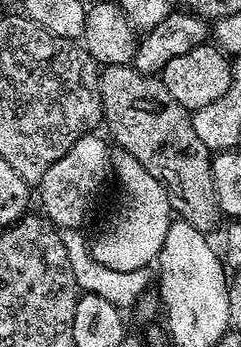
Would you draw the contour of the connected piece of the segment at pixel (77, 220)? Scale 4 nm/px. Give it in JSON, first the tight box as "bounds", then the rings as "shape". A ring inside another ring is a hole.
{"bounds":[40,134,112,228],"shape":[[[86,134],[69,149],[44,175],[40,184],[42,190],[42,207],[47,219],[55,227],[81,228],[86,214],[90,211],[90,202],[98,195],[98,190],[106,183],[106,178],[112,175],[112,147],[100,134]]]}

